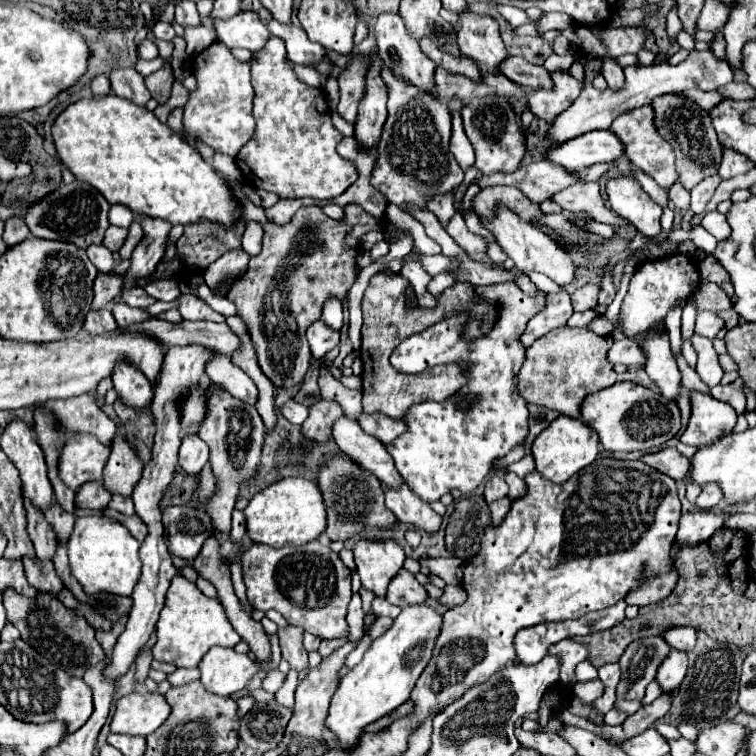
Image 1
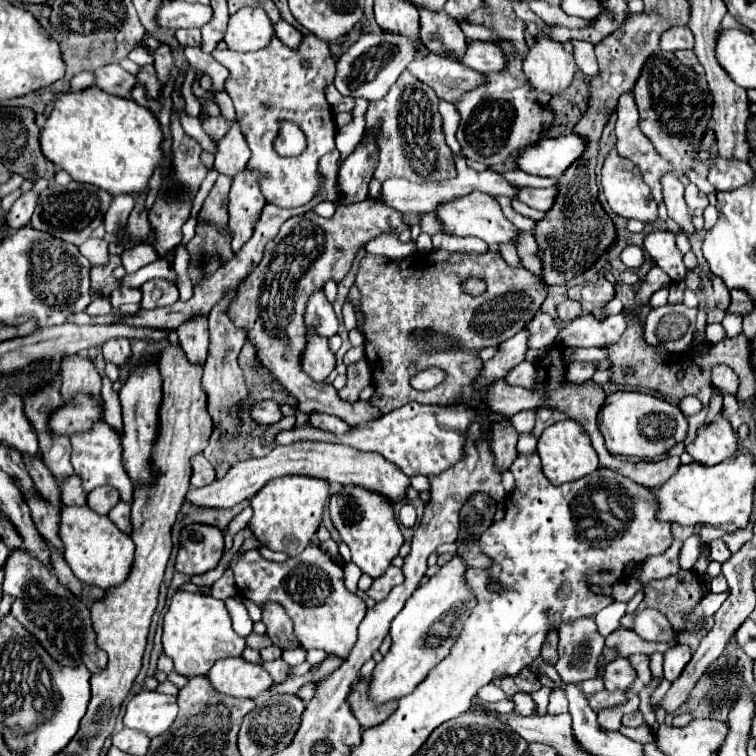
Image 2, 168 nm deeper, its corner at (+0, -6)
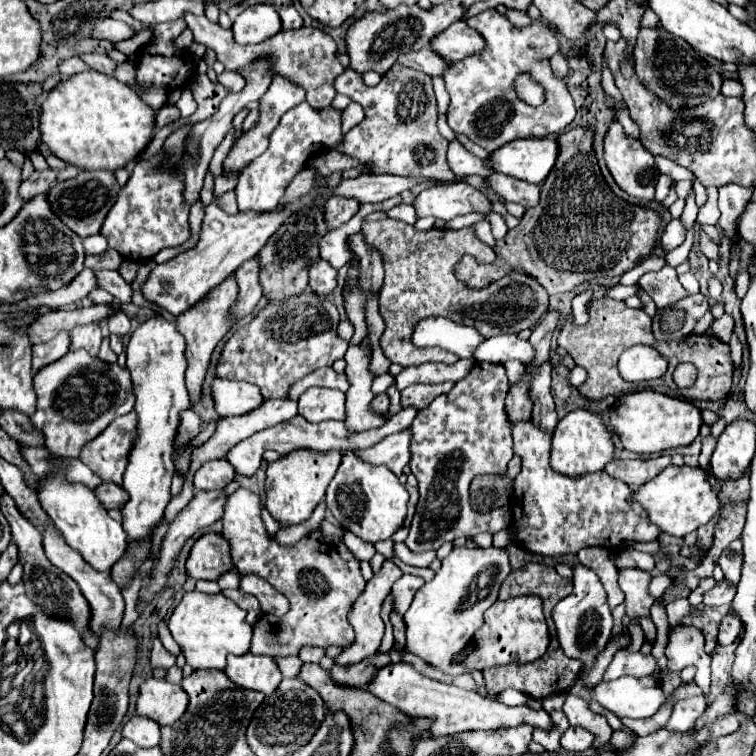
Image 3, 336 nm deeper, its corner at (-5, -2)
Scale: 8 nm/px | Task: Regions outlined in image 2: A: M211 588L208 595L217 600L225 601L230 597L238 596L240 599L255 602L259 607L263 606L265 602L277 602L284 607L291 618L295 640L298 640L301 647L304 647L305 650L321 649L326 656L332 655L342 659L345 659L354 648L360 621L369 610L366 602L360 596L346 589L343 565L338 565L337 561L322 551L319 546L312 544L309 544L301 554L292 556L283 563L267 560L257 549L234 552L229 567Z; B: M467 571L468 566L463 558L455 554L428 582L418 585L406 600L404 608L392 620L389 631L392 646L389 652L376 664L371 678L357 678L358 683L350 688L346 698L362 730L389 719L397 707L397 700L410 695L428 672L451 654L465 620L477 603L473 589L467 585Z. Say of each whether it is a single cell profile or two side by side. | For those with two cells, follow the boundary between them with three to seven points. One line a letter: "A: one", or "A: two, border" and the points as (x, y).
A: two, border (229, 566), (233, 573), (238, 595)
B: two, border (371, 678), (368, 684), (368, 694), (374, 701), (383, 702), (392, 699), (396, 701)

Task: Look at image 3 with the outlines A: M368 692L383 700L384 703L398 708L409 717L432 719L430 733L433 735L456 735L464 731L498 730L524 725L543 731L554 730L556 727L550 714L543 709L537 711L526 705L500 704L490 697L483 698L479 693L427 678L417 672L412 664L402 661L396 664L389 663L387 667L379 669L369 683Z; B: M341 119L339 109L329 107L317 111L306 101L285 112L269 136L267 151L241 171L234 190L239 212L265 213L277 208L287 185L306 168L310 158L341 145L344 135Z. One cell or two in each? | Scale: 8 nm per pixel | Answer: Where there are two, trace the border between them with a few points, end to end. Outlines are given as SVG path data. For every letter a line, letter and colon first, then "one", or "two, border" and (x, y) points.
A: one
B: one

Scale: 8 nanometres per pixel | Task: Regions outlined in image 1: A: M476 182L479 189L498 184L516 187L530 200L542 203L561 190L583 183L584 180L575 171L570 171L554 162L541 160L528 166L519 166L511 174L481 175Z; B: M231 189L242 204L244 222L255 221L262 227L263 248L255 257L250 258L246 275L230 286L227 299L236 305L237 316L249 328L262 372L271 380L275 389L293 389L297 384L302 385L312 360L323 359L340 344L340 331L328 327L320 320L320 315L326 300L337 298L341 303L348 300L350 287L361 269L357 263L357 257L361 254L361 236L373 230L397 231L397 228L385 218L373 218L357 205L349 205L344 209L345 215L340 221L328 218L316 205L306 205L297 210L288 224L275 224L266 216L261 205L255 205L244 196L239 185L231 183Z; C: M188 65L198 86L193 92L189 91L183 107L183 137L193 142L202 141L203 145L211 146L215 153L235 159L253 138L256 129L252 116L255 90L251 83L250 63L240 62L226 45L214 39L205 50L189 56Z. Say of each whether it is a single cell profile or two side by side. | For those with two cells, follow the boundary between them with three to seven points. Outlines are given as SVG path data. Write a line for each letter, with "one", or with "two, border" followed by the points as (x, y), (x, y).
A: one
B: two, border (319, 319), (314, 321), (305, 331), (312, 359)
C: one

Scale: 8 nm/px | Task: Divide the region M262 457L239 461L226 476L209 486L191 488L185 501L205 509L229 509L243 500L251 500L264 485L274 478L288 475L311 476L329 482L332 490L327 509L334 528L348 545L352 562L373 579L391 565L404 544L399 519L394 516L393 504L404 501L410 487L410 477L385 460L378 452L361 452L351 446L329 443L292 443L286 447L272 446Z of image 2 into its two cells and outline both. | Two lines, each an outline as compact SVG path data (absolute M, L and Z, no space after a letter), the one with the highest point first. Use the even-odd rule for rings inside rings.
M292 443L286 447L272 446L262 457L239 461L231 466L226 476L209 486L191 488L185 501L192 506L205 509L229 509L243 500L251 500L264 485L274 478L288 475L311 476L329 482L334 489L342 485L355 484L379 492L391 502L404 501L410 487L410 477L397 466L385 460L378 452L361 452L351 446L329 443Z
M350 484L332 490L327 501L327 509L334 528L350 548L354 565L373 579L382 576L393 558L399 554L405 540L400 531L399 519L394 516L393 502L379 492Z

